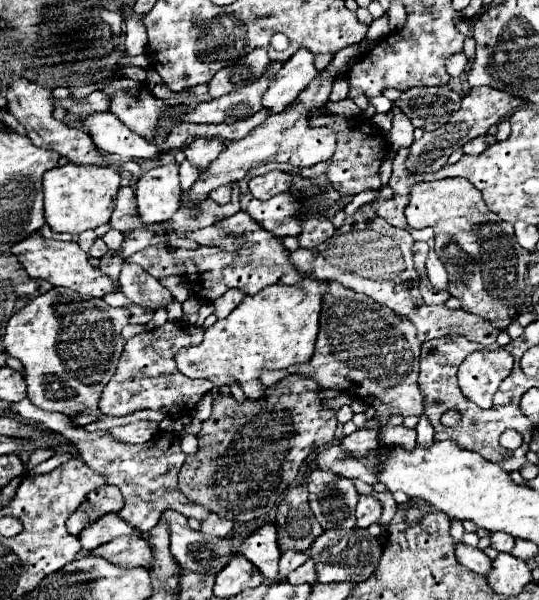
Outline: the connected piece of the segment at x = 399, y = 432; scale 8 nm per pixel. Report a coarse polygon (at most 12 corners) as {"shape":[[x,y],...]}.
{"shape":[[329,283],[315,355],[291,373],[375,407],[379,447],[415,447],[387,427],[423,413],[421,341],[409,319]]}

